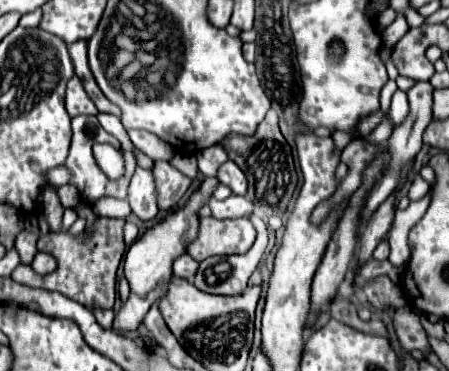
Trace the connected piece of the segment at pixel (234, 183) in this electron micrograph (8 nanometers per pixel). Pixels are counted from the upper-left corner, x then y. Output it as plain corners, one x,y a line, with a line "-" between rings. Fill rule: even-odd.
228,160
228,162
224,162
224,164
220,166
216,178
218,178
222,184
230,186
234,194
244,194
244,192
246,192
246,176
244,176
244,172
242,172
232,160

